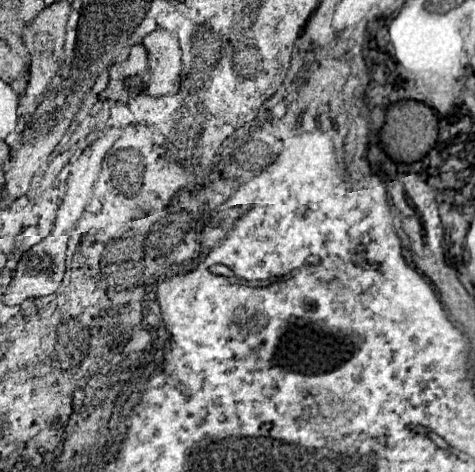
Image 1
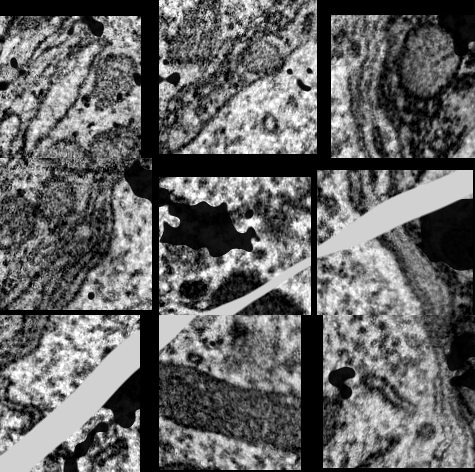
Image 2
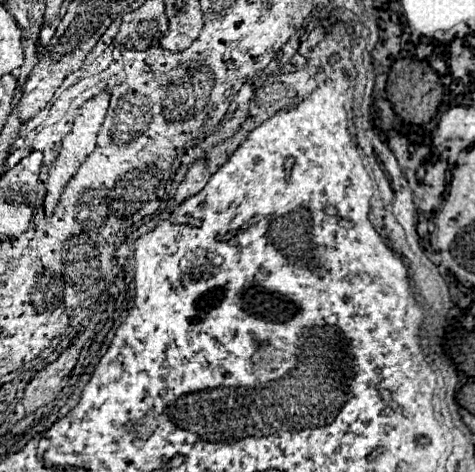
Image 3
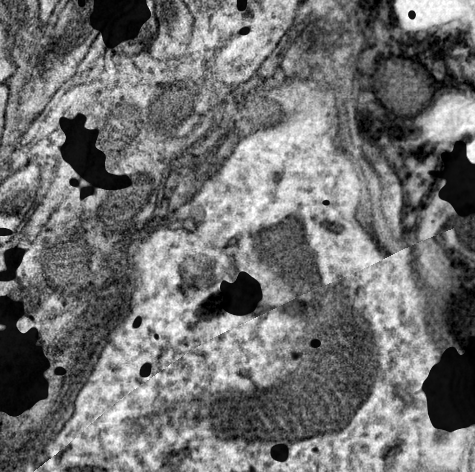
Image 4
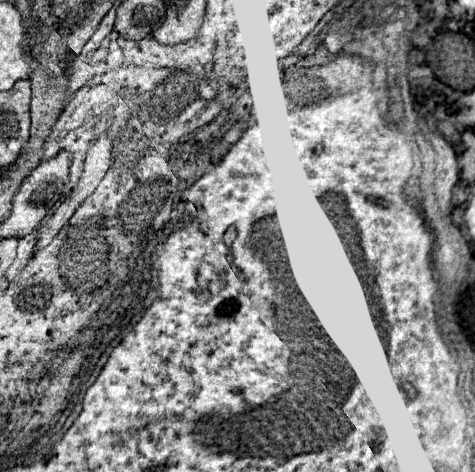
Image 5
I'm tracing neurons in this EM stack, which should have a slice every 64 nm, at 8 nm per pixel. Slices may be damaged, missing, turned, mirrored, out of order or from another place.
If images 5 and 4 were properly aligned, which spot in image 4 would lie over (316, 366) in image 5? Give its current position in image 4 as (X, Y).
(339, 366)

